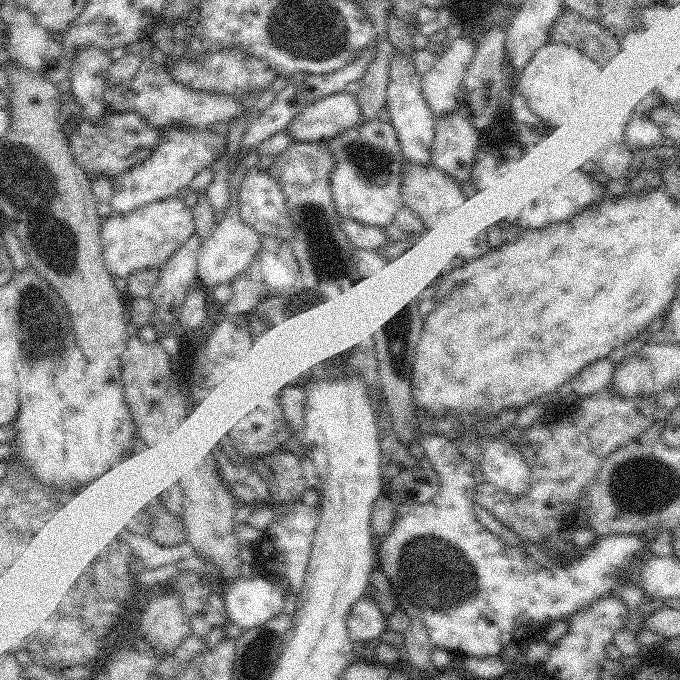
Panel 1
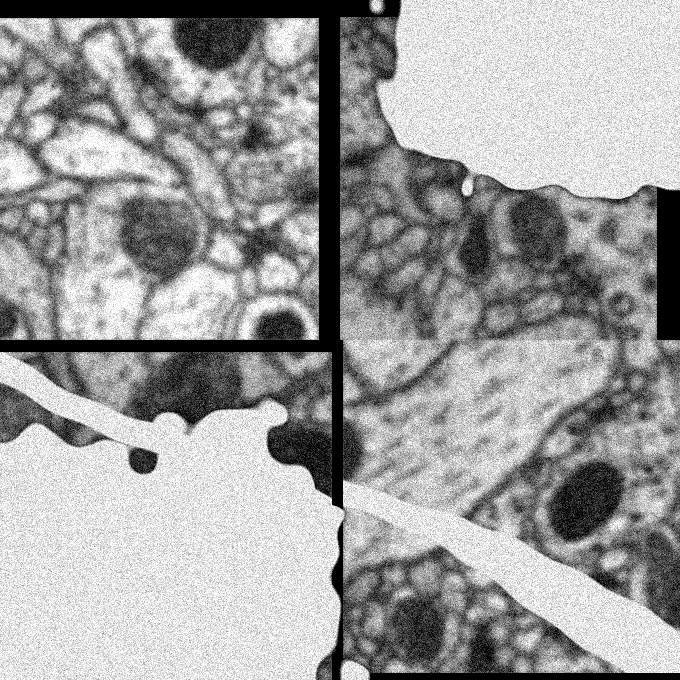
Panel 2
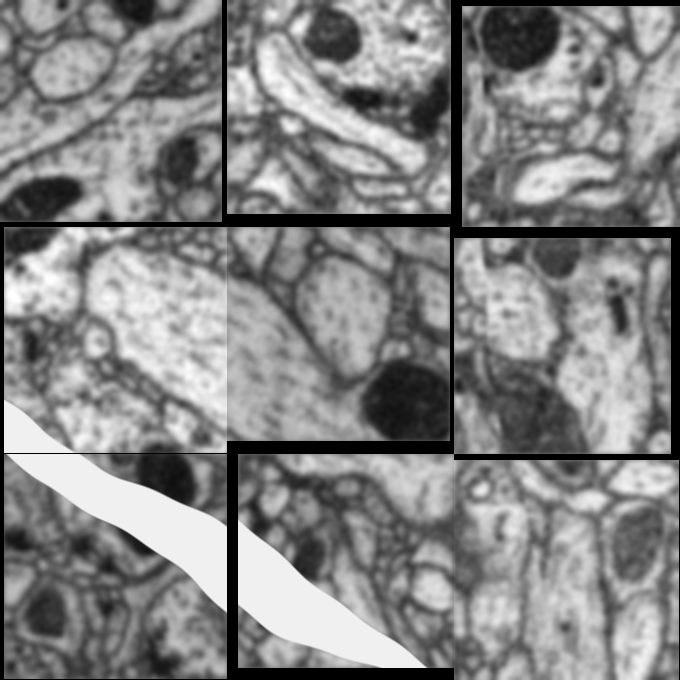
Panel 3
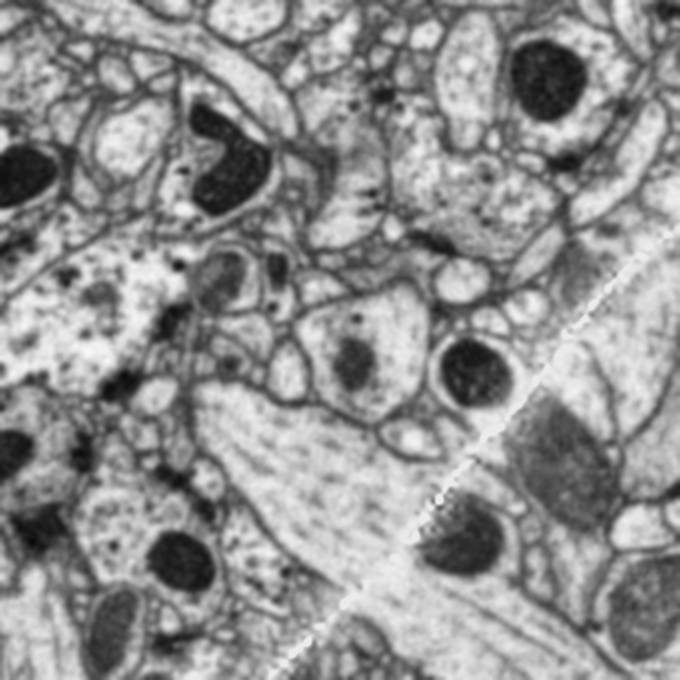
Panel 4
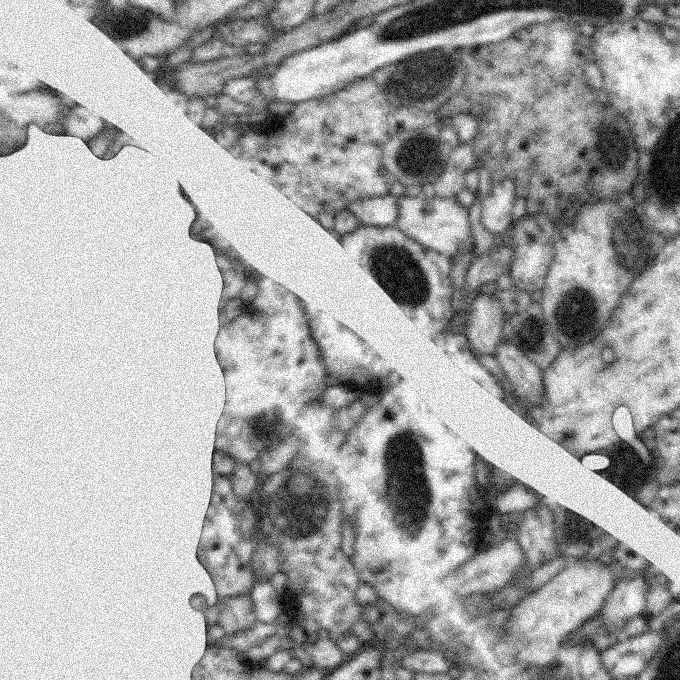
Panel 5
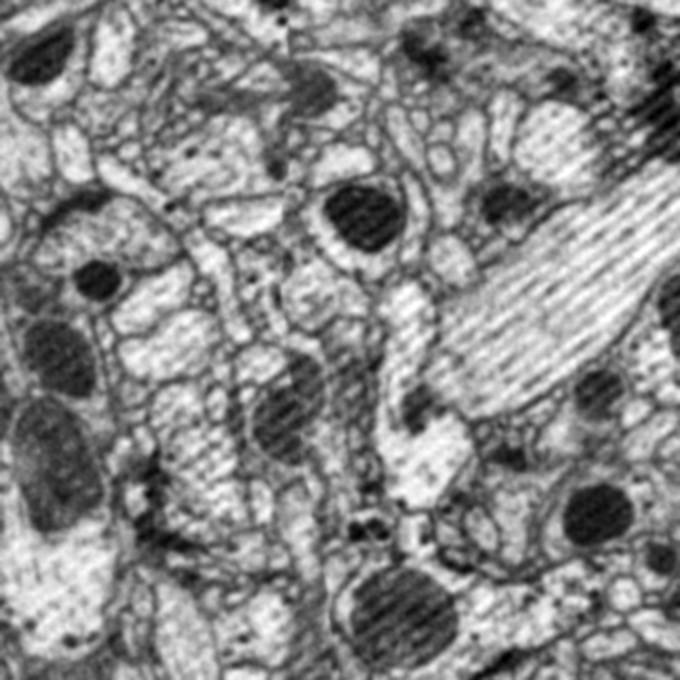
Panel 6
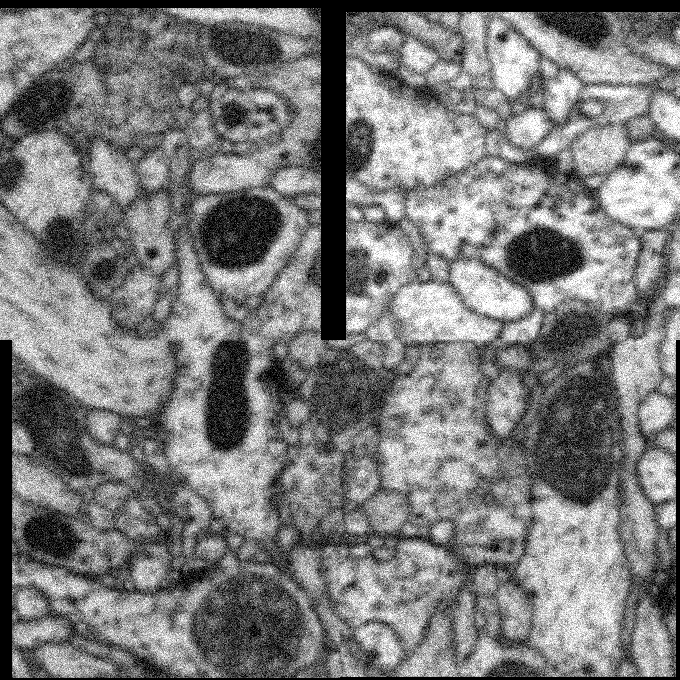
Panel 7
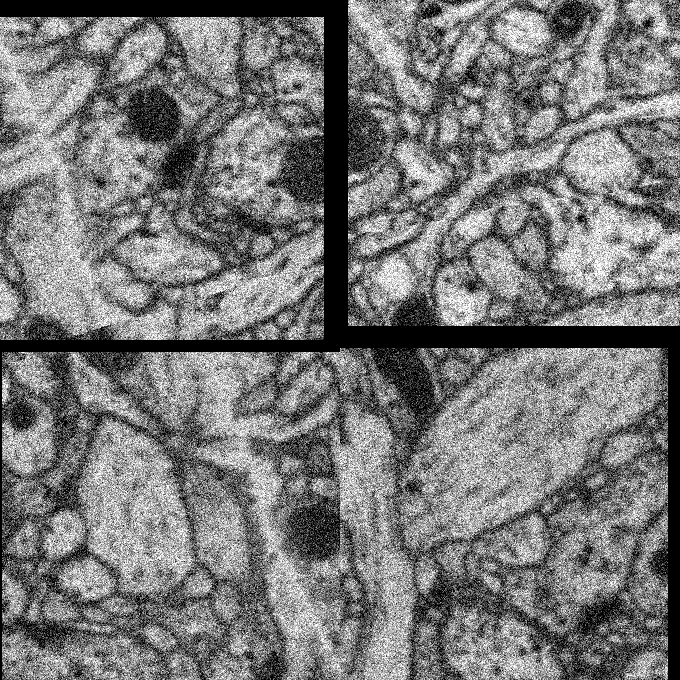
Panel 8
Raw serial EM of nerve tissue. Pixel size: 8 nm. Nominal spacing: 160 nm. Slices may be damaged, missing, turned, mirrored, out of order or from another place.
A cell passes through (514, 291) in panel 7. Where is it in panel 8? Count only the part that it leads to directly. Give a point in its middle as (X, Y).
(222, 305)

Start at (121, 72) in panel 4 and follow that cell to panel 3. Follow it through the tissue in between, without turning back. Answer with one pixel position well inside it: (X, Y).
(96, 13)

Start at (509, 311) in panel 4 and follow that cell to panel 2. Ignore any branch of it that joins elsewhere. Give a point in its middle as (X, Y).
(222, 248)

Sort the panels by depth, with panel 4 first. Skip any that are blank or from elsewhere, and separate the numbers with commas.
4, 2, 3, 8, 1, 6, 7, 5

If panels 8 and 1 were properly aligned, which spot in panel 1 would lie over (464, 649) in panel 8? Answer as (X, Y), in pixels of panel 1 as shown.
(425, 547)

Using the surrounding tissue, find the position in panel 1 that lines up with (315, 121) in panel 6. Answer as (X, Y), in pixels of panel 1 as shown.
(322, 62)

